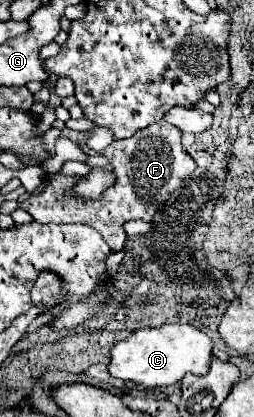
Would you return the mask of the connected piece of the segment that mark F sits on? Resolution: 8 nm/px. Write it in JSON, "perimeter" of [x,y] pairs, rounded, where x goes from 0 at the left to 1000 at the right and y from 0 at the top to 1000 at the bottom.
{"perimeter":[[[626,290],[594,305],[547,309],[524,329],[445,338],[406,372],[445,396],[461,420],[461,439],[406,463],[398,477],[287,477],[256,468],[264,448],[287,448],[303,424],[256,420],[201,420],[185,453],[161,468],[122,468],[114,477],[83,482],[75,496],[98,501],[130,530],[154,535],[327,535],[366,544],[398,559],[413,583],[469,602],[492,588],[492,554],[484,540],[516,525],[594,530],[610,506],[665,477],[665,468],[713,448],[720,429],[736,429],[768,410],[768,386],[736,362],[713,353],[713,314],[673,305],[650,290]]]}

